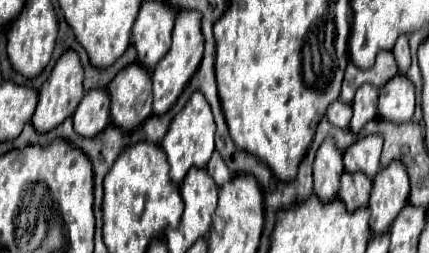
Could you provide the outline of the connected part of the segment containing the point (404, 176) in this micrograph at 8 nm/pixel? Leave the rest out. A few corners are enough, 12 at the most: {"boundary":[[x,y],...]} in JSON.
{"boundary":[[400,161],[372,179],[370,229],[386,233],[408,203]]}

